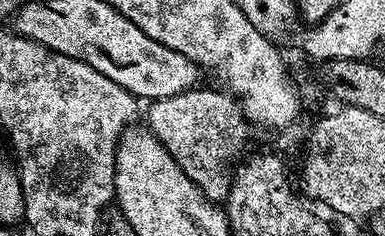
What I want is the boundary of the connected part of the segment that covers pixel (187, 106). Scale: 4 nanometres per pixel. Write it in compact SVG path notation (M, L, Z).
M192 89L185 93L177 93L173 97L154 100L147 111L146 126L159 138L165 145L165 149L185 169L185 173L195 184L204 191L204 193L215 193L211 191L220 191L220 196L227 196L231 191L231 181L233 178L233 163L231 167L230 159L238 160L239 154L243 151L243 146L247 143L248 120L243 114L243 108L240 100L236 96L228 93L226 90L219 91L199 91Z

